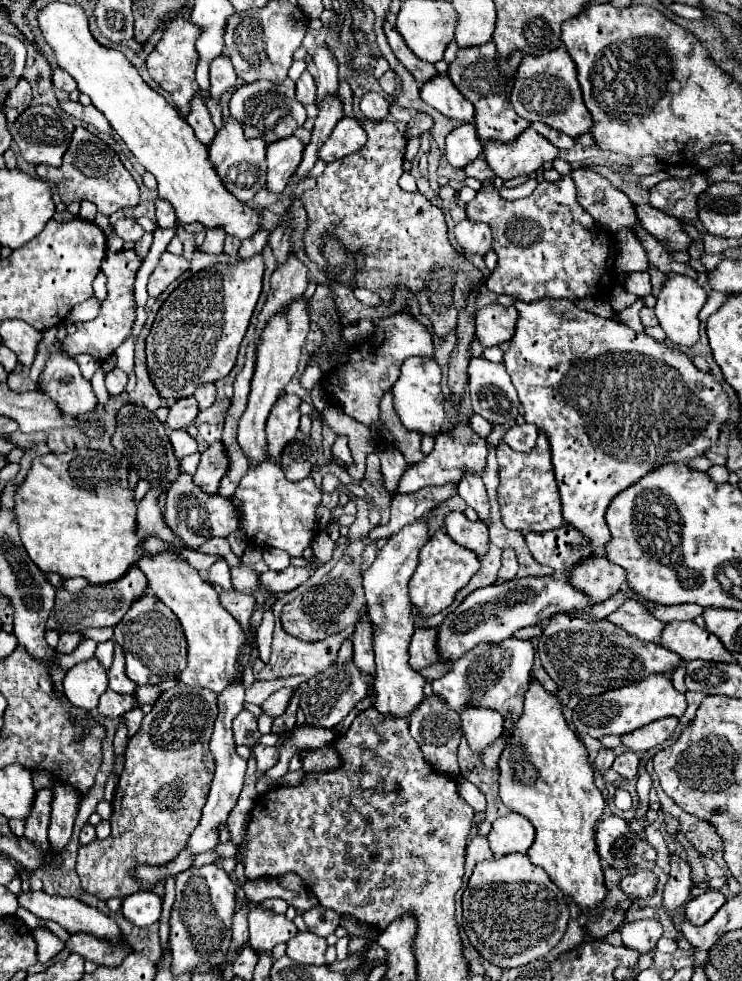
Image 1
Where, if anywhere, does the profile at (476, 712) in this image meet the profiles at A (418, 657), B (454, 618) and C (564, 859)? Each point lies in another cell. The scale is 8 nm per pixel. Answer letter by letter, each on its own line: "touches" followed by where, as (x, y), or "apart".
A: apart
B: apart
C: touches (503, 726)

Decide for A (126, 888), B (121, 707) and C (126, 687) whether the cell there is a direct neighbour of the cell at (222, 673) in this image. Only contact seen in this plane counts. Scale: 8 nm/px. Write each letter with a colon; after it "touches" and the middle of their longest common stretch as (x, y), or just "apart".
A: touches (199, 685)
B: apart
C: apart

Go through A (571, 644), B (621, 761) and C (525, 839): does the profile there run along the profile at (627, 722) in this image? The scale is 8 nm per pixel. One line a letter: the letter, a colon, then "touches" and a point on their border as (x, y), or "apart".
A: touches (626, 685)
B: apart
C: apart

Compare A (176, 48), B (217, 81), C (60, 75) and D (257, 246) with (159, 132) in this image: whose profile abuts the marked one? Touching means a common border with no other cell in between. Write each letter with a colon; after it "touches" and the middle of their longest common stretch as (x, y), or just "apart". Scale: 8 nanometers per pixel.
A: touches (177, 111)
B: apart
C: touches (70, 75)
D: touches (252, 236)

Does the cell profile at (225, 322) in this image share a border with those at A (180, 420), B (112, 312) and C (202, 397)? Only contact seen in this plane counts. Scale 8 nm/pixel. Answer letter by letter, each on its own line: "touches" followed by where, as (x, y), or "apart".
A: touches (180, 398)
B: apart
C: touches (204, 384)

